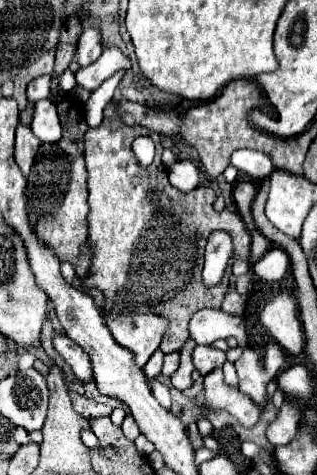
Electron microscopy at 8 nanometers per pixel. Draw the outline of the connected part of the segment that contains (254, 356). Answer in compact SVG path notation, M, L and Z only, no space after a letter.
M248 347L234 365L238 373L238 389L252 397L256 405L262 405L267 385L278 376L278 373L270 373L266 363L262 363L262 355L256 349Z

